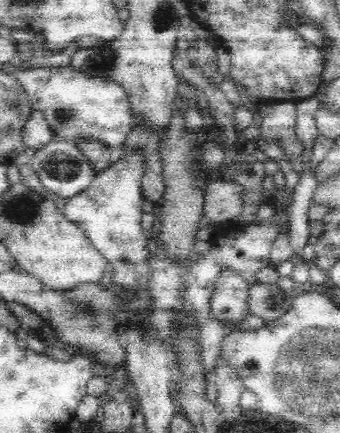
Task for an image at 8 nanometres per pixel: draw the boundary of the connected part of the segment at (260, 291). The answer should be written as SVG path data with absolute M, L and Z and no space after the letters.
M255 284L249 290L249 310L251 315L272 321L283 316L292 305L293 297L283 291L278 284Z

